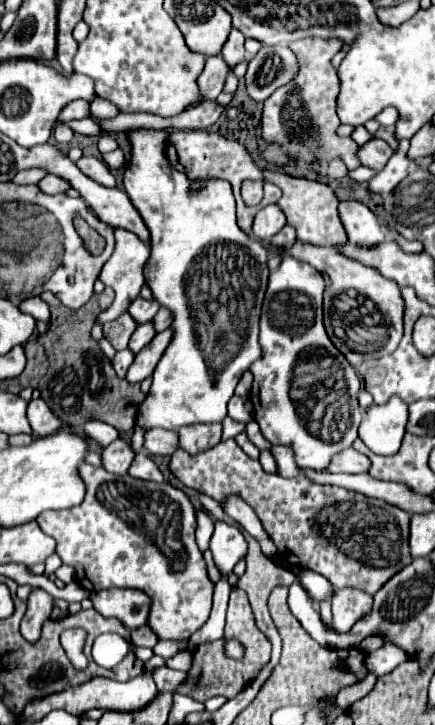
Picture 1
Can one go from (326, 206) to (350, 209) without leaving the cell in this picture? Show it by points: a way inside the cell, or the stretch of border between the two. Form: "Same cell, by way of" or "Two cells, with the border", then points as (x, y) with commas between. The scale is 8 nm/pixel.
Two cells, with the border (340, 201), (338, 205), (338, 213), (341, 222), (343, 223), (348, 241)

